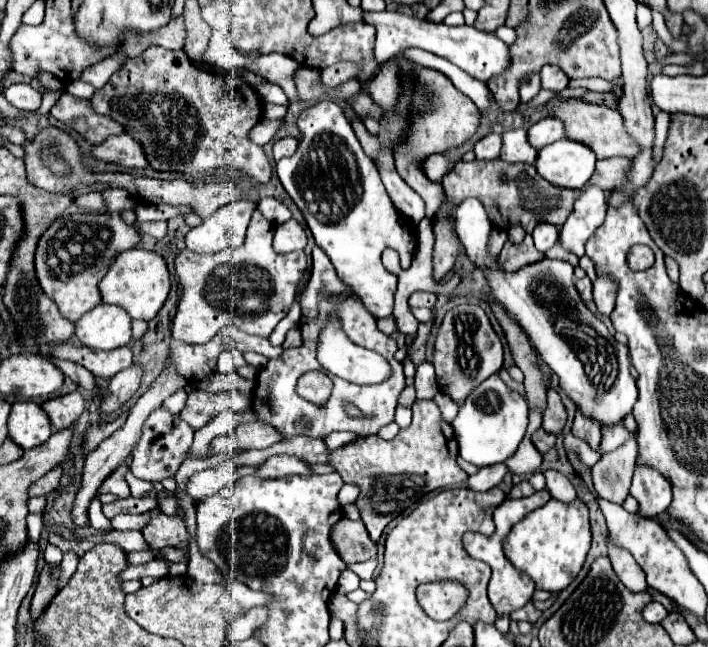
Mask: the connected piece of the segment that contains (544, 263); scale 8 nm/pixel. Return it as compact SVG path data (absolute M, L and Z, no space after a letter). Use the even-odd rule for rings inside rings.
M466 199L456 211L456 233L470 261L480 265L486 273L496 301L516 315L516 321L528 333L544 363L560 377L560 387L578 409L602 425L620 423L622 417L632 411L638 397L636 381L630 373L628 347L618 343L606 325L584 307L574 287L574 267L564 261L542 259L516 273L506 273L498 267L496 259L486 257L490 231L492 225L488 223L482 203L478 199Z

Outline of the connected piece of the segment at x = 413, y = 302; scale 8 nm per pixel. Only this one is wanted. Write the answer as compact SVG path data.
M416 291L416 293L410 295L408 303L410 303L410 307L428 307L428 309L432 309L434 303L436 303L436 295L426 293L426 291Z

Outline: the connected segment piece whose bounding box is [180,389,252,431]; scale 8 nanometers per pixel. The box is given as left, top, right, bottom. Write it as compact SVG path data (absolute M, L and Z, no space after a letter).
M194 389L188 395L186 407L180 411L180 417L194 429L198 431L200 427L204 427L214 415L218 415L224 409L232 409L232 411L246 411L252 407L252 401L248 399L248 395L242 393L208 393L208 391L200 391Z

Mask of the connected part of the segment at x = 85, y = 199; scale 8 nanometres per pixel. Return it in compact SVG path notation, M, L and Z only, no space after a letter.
M86 193L80 195L78 199L74 199L74 205L82 211L102 211L104 209L104 201L100 193Z

